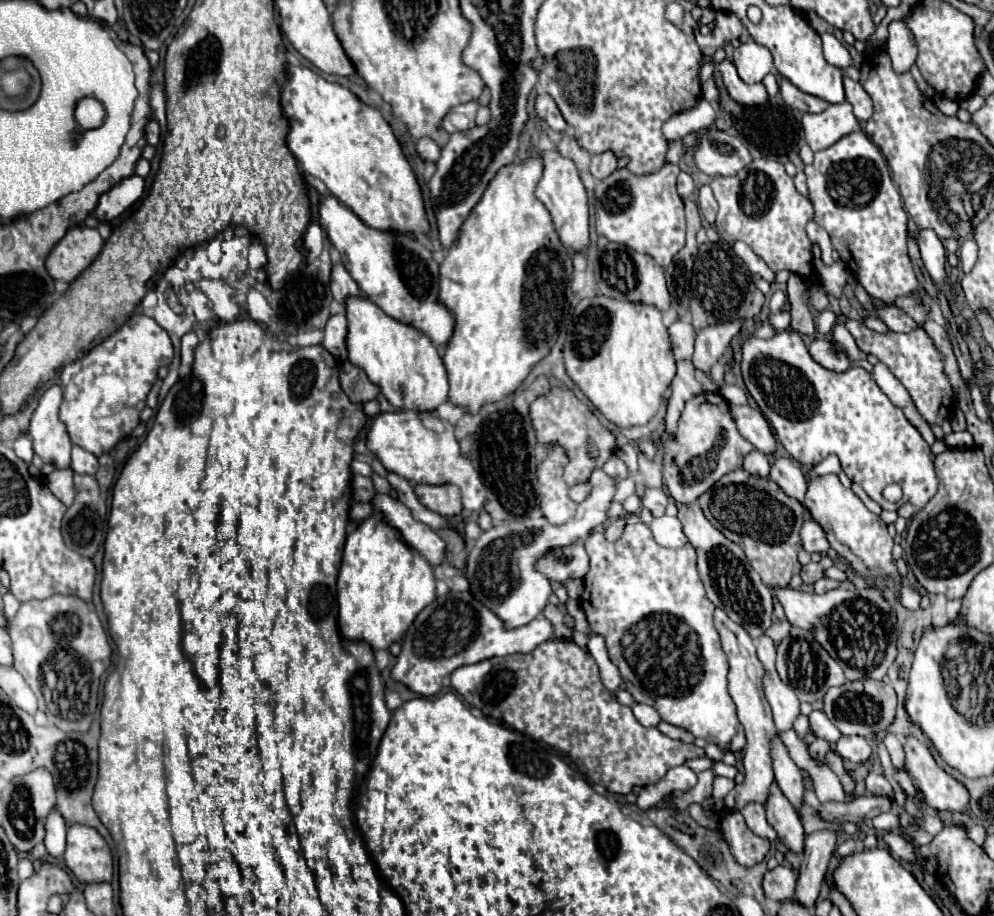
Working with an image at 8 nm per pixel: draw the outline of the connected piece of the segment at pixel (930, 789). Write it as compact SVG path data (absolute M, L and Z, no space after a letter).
M908 737L906 745L906 771L914 785L922 789L926 805L932 809L968 809L968 789L948 775L932 757L928 747L914 737Z

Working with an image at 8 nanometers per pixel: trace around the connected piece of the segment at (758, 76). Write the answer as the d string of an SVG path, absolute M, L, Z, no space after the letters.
M748 41L734 49L734 65L742 81L758 83L772 71L772 55L766 47Z

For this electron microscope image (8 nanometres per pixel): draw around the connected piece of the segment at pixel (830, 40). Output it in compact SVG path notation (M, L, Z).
M822 33L820 37L822 37L822 43L824 43L824 57L826 57L826 61L846 71L850 67L850 63L852 63L848 49L830 33Z

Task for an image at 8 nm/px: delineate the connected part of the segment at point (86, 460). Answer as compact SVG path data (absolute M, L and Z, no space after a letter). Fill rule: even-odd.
M74 445L72 447L72 471L80 475L94 475L98 469L98 459L90 451Z

